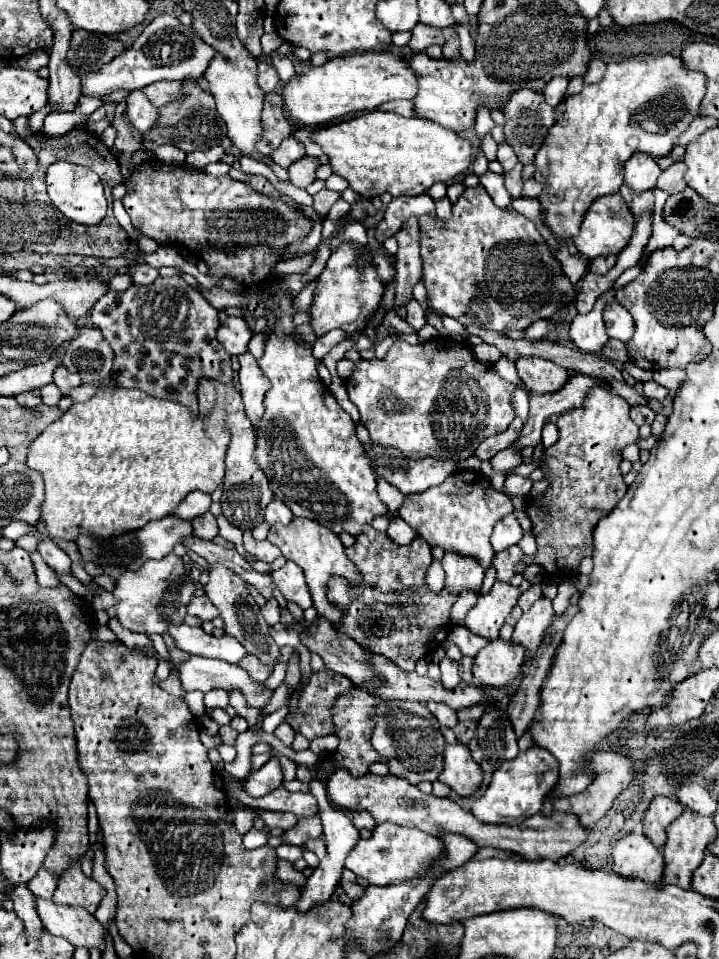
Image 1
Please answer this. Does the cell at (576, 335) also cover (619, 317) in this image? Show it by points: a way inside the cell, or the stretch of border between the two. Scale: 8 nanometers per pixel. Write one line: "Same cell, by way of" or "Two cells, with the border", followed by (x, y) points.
Two cells, with the border (609, 338), (606, 331), (606, 324), (604, 321), (604, 309), (606, 309), (608, 305), (611, 305), (611, 302), (614, 302), (615, 300)

